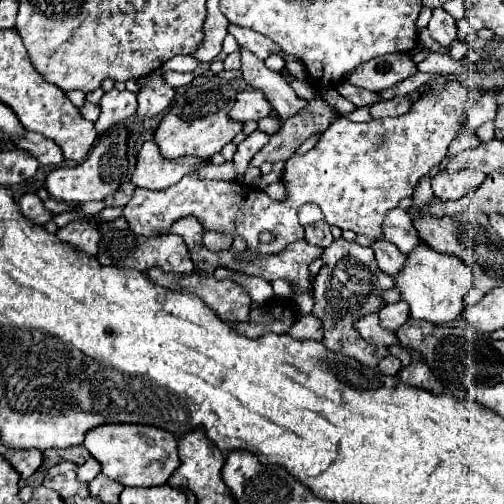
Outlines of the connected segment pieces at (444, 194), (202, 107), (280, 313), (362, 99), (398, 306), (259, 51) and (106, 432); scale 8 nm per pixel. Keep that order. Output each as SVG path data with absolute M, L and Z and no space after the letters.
M460 169L456 173L438 171L436 177L432 177L432 191L438 199L454 201L468 195L468 191L474 191L484 179L486 175L474 169Z
M218 75L196 77L190 85L182 87L184 119L180 115L168 113L154 131L154 143L160 147L160 155L166 159L176 159L182 155L194 155L200 159L210 159L214 153L220 153L226 143L242 131L242 123L228 119L236 97L236 87Z
M272 297L264 305L250 311L250 319L236 325L236 331L244 337L258 339L266 333L286 333L296 323L298 311L294 299Z
M348 81L340 83L340 87L336 87L338 93L342 97L346 97L348 101L352 101L356 107L370 107L374 105L376 101L380 101L380 95L376 91L368 91L368 89L360 89L360 87L354 87L350 85Z
M398 301L394 305L384 305L382 311L378 313L380 317L380 325L388 331L396 331L400 325L406 323L406 319L410 317L408 315L408 303L404 301Z
M230 23L227 31L236 37L236 41L238 41L240 45L248 47L248 49L250 49L256 57L260 57L260 59L266 59L266 57L270 57L270 55L274 55L274 53L278 54L278 51L280 51L280 47L276 47L276 43L274 43L272 39L268 39L268 37L264 37L264 35L252 31L252 29L238 27L238 25Z
M110 423L110 425L94 427L86 433L86 439L82 445L102 465L104 475L108 475L112 481L118 481L130 487L164 485L180 465L178 451L176 451L176 437L170 431L154 425Z

